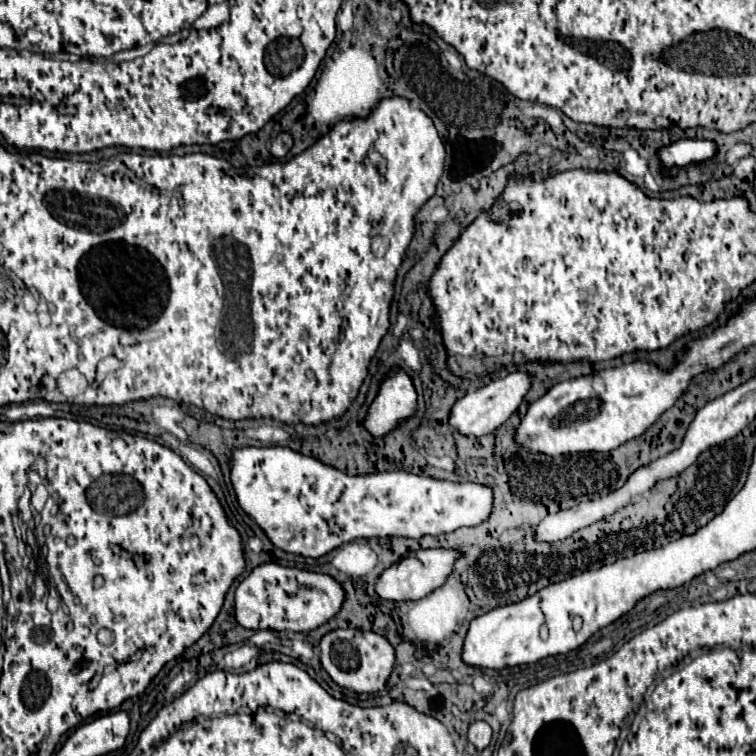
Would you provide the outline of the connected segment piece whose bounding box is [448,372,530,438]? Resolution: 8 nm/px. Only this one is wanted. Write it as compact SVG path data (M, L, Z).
M512 372L504 378L492 380L488 386L482 386L476 392L470 392L464 398L458 400L450 410L448 424L464 436L480 438L484 434L490 434L502 422L506 422L510 418L510 414L514 414L518 410L518 406L522 404L522 398L528 392L528 388L530 388L530 374L526 374L526 372Z

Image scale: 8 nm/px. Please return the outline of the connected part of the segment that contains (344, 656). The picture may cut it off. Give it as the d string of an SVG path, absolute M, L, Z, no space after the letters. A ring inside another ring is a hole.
M344 628L344 630L330 630L320 640L320 662L324 670L330 674L330 678L344 688L350 688L354 692L378 692L386 686L388 676L394 668L394 648L390 642L370 630L360 628Z

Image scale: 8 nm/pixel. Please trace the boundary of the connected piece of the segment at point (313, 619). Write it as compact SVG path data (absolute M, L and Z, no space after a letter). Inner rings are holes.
M262 564L246 576L236 588L236 620L252 630L292 630L310 632L336 616L344 602L342 584L322 572L286 568L280 564Z

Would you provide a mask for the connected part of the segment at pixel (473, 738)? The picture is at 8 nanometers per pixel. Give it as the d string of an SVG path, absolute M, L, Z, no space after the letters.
M478 720L478 722L472 722L470 724L470 728L468 728L468 740L478 750L484 750L490 744L490 738L492 738L492 728L488 726L488 722Z

